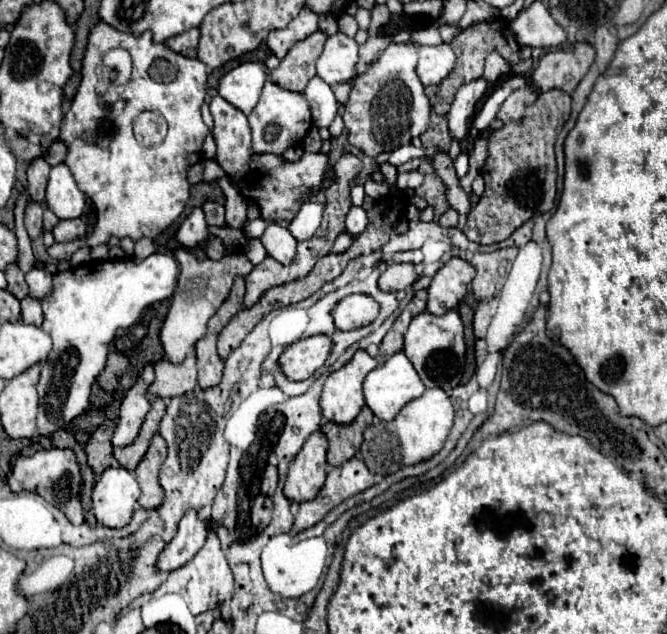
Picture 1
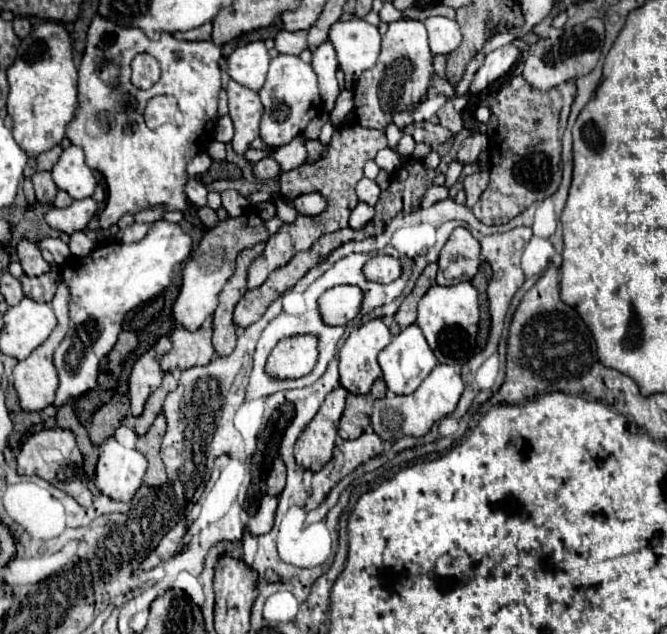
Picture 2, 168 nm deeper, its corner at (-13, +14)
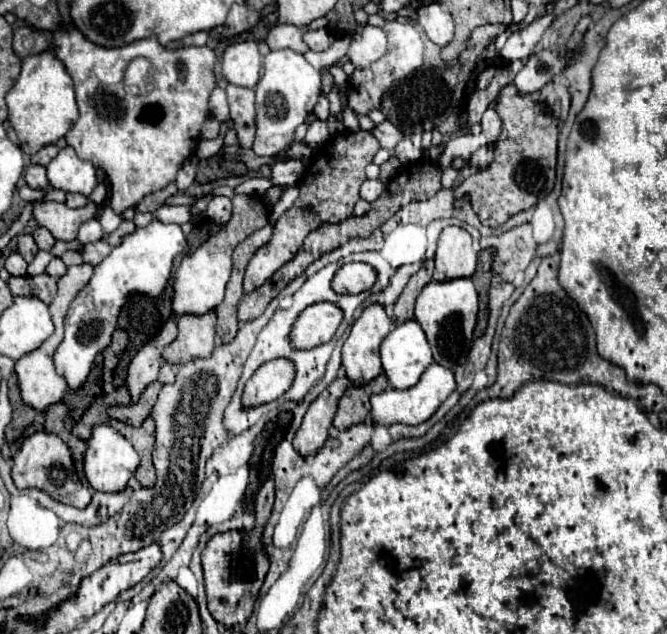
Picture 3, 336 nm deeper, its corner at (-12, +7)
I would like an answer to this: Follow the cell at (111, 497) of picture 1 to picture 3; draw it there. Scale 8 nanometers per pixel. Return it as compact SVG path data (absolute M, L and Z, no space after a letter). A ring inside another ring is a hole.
M97 425L93 429L93 435L87 441L87 453L85 453L85 477L95 491L119 493L129 485L129 479L135 477L137 465L139 465L139 455L123 435L115 433L109 425Z

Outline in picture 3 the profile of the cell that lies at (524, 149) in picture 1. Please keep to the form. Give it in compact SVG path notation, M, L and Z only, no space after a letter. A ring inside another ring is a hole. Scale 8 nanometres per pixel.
M513 83L503 87L495 101L495 111L503 121L503 129L495 143L495 159L485 171L477 171L463 183L469 187L471 205L479 221L489 227L503 225L509 217L531 209L537 201L545 199L555 185L555 163L557 163L557 137L561 123L569 111L569 91L565 85L547 83L539 93L521 95Z

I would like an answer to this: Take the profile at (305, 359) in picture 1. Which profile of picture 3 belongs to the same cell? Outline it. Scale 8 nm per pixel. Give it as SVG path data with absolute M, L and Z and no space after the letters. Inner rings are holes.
M285 357L267 361L247 381L245 391L243 391L243 405L255 407L255 405L269 403L269 401L281 397L285 391L291 389L295 371L297 369L295 369L293 361L289 361Z

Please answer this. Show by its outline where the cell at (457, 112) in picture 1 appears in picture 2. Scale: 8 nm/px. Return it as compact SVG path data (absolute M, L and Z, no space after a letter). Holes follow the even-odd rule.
M504 44L500 48L496 48L494 52L490 52L484 60L484 66L476 72L470 94L478 94L480 90L484 90L490 82L494 82L496 78L504 76L512 64L520 58L520 50L514 44Z

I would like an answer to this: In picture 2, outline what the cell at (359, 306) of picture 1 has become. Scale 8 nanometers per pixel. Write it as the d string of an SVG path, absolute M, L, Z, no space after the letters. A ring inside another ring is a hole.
M334 286L326 290L318 298L318 310L322 316L322 322L328 326L344 326L360 310L362 302L362 290L356 286Z

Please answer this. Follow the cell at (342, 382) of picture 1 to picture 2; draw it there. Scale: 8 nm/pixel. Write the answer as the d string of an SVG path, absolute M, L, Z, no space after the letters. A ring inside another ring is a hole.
M374 318L350 332L344 346L340 348L340 382L342 382L342 386L346 386L348 392L352 392L352 394L370 392L372 382L382 376L382 368L378 366L378 360L376 360L378 352L390 344L390 338L392 338L392 334L382 318Z

